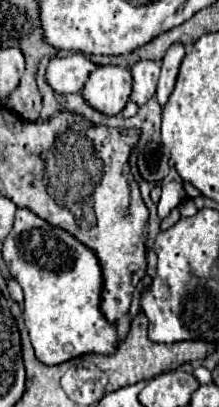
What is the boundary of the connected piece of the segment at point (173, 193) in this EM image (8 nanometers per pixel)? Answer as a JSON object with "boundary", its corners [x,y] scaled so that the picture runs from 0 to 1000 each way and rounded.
{"boundary":[[[781,445],[781,450],[753,450],[744,455],[744,479],[717,501],[717,521],[726,538],[740,541],[753,531],[772,528],[772,518],[790,509],[808,509],[817,499],[845,494],[854,479],[836,479],[836,450],[808,450],[808,445]]]}

